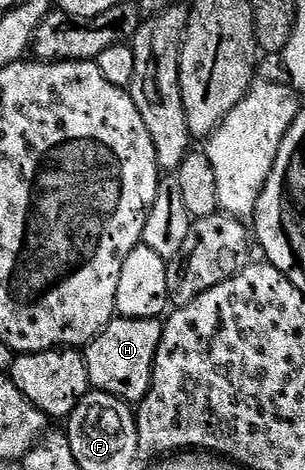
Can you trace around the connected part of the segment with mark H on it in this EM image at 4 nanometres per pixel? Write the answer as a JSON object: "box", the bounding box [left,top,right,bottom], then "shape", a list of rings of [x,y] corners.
{"box":[84,317,163,405],"shape":[[[114,317],[84,348],[85,368],[90,384],[97,391],[106,391],[130,405],[140,404],[153,379],[153,362],[161,344],[163,323],[156,319]]]}

